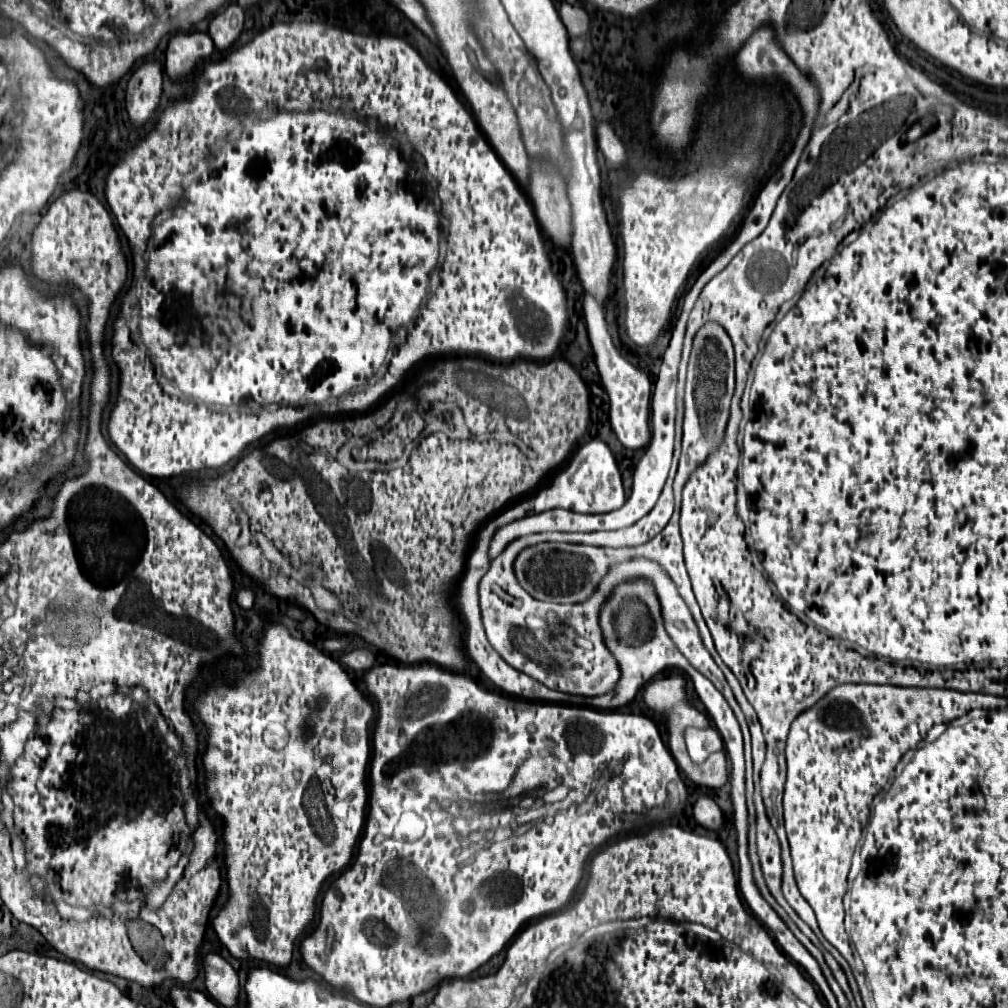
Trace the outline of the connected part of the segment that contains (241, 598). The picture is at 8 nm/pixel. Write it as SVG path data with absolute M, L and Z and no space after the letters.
M243 587L243 589L235 595L235 601L237 601L239 607L251 609L253 603L255 603L255 589L253 589L253 587Z

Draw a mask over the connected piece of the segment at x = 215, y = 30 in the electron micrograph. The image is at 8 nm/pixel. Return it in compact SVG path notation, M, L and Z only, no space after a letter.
M231 3L225 11L217 13L209 23L209 35L217 49L227 49L243 31L243 7L239 3Z

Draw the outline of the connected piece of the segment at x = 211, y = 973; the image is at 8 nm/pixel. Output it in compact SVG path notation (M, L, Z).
M203 953L201 957L205 987L209 995L225 1007L233 1007L239 997L239 977L237 971L217 953Z

